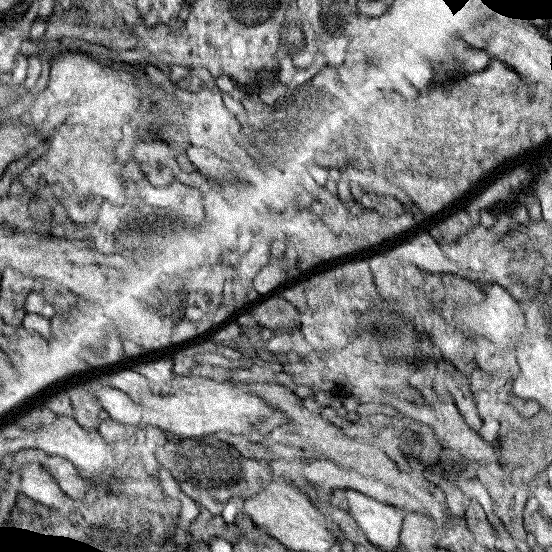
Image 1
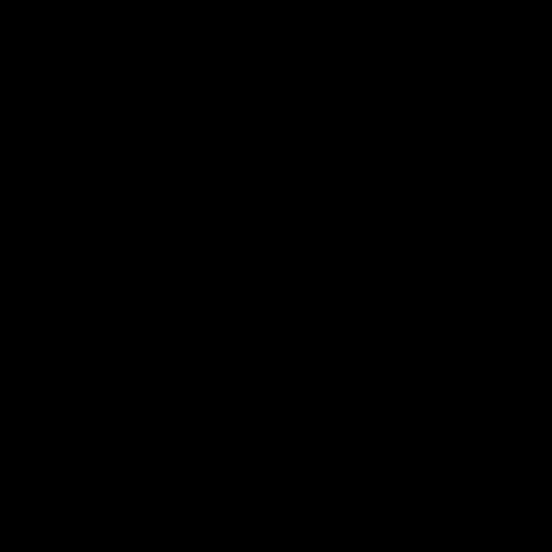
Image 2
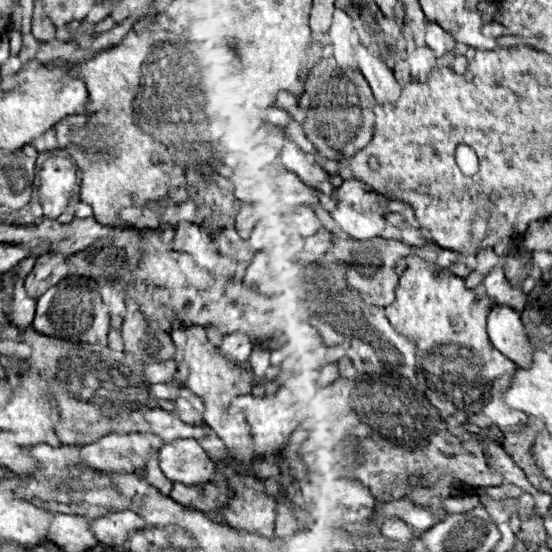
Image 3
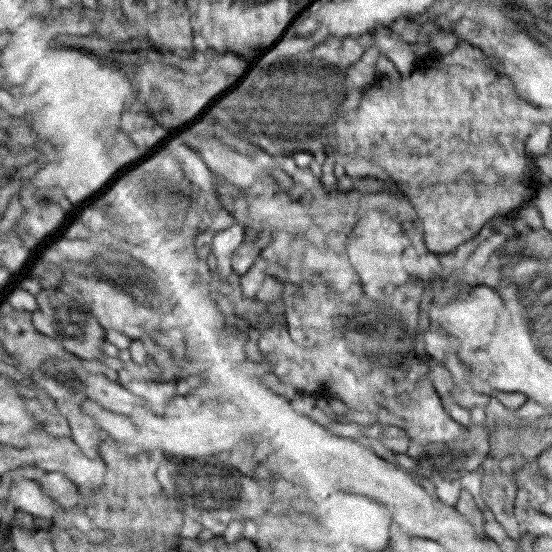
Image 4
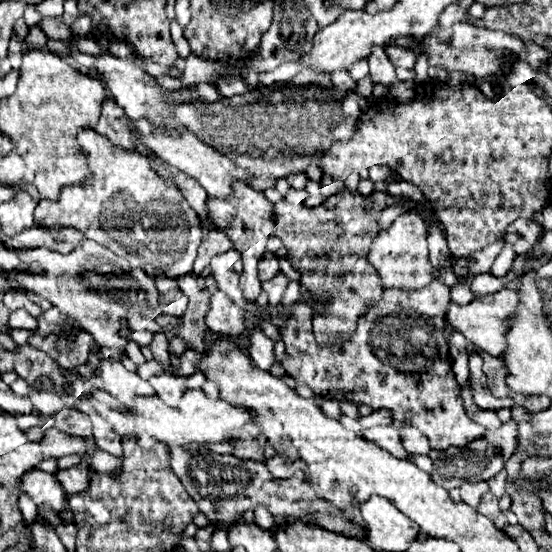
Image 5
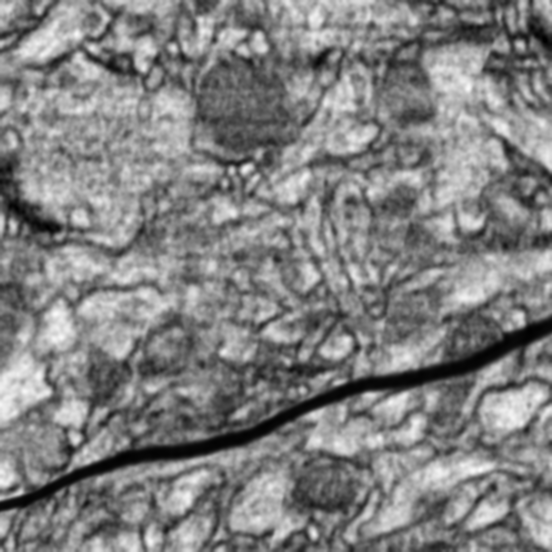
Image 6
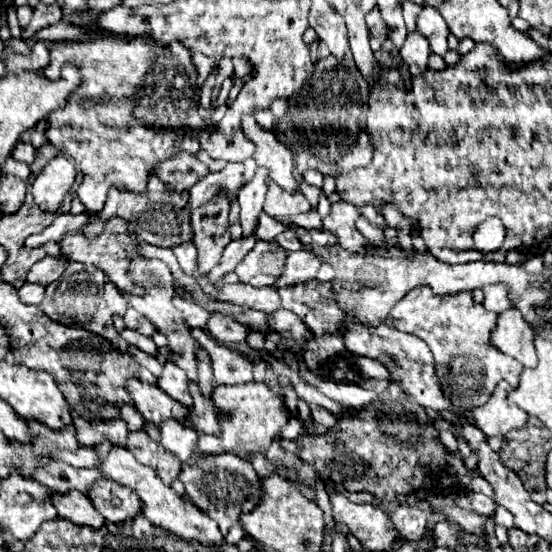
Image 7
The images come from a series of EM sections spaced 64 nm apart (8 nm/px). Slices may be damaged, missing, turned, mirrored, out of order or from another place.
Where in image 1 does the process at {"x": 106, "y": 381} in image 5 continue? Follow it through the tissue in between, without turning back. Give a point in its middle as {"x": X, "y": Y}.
{"x": 135, "y": 385}

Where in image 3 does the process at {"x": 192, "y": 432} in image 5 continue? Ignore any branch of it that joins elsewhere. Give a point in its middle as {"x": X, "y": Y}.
{"x": 277, "y": 417}

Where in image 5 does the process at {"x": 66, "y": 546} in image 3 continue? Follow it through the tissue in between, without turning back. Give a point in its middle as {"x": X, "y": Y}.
{"x": 44, "y": 489}

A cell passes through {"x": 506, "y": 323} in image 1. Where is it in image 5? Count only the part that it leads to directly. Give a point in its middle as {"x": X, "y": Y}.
{"x": 486, "y": 322}

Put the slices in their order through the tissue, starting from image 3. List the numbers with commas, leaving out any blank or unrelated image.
3, 7, 6, 1, 4, 5

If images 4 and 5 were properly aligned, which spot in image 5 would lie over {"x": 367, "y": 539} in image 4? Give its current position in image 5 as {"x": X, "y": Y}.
{"x": 391, "y": 540}

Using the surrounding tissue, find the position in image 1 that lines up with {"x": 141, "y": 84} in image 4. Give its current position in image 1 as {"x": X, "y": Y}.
{"x": 140, "y": 97}

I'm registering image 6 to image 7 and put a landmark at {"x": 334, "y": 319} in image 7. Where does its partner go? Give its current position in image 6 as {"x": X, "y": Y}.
{"x": 224, "y": 326}

